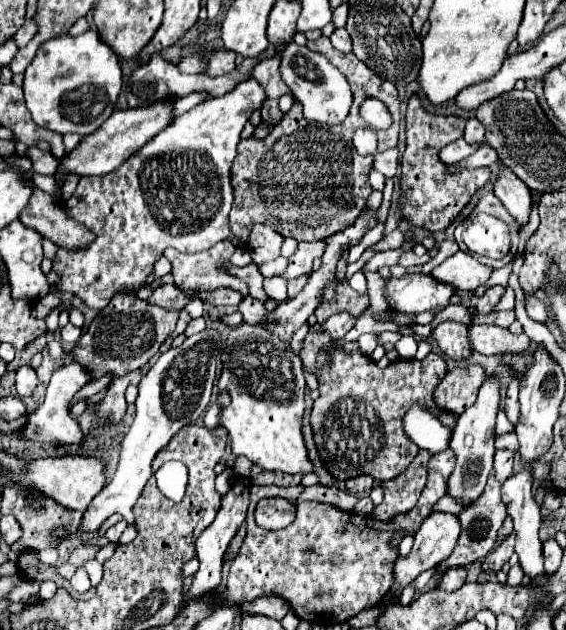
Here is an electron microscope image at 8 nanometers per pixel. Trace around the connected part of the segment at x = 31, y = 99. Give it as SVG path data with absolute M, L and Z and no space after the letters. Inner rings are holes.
M94 30L80 36L62 34L44 42L24 72L24 98L32 120L58 134L92 134L114 112L122 88L118 56Z

